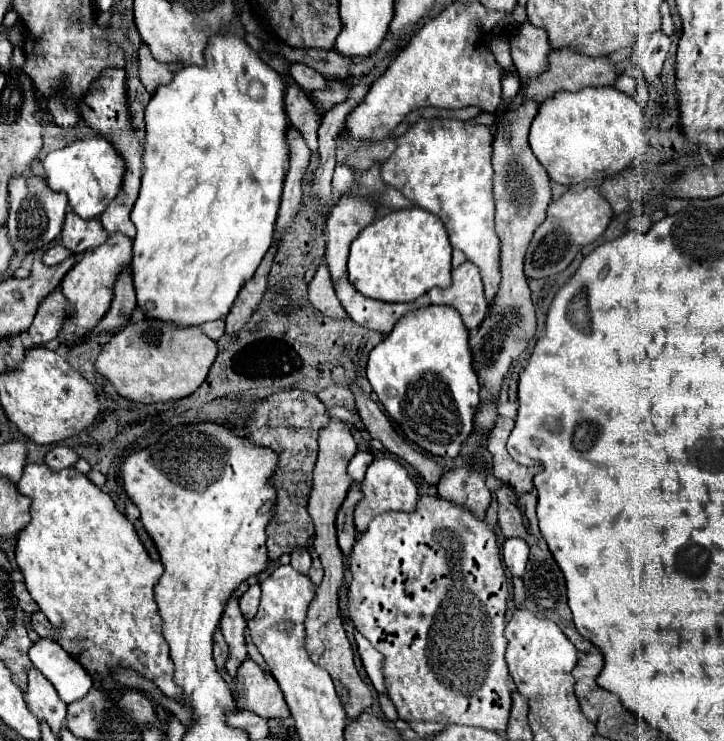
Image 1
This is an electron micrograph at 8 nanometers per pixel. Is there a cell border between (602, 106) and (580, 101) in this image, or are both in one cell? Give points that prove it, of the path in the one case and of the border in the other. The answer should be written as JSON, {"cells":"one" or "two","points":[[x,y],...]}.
{"cells":"one","points":[[599,108]]}

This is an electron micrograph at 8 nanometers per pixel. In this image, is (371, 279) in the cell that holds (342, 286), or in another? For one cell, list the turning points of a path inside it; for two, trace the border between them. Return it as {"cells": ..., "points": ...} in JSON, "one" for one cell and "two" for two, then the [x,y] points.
{"cells":"two","points":[[347,274],[350,283],[356,288],[356,291],[359,291],[366,297],[390,303],[412,303]]}

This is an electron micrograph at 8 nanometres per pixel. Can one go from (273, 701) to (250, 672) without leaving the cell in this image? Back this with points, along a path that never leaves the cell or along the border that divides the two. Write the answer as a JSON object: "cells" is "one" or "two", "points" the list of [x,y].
{"cells":"one","points":[[262,684]]}

